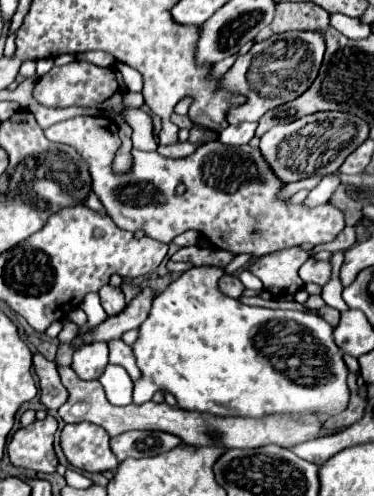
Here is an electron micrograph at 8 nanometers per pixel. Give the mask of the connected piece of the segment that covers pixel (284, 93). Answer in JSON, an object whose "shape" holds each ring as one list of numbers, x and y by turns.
{"shape":[[287,31,287,33,279,33,279,35,271,35,269,39,255,43,245,55,239,55,237,61,233,63,233,67,223,75,219,89,227,91,227,93,235,93,235,95,245,95,247,101,243,105,233,107,225,119,229,125,239,125,243,121,259,121,259,117,263,113,267,113,273,107,279,107,287,101,293,101,295,97,303,95,303,91,307,91,311,87,311,83,315,81,321,61,323,61,323,53,325,53,325,41,323,35,317,31]]}

